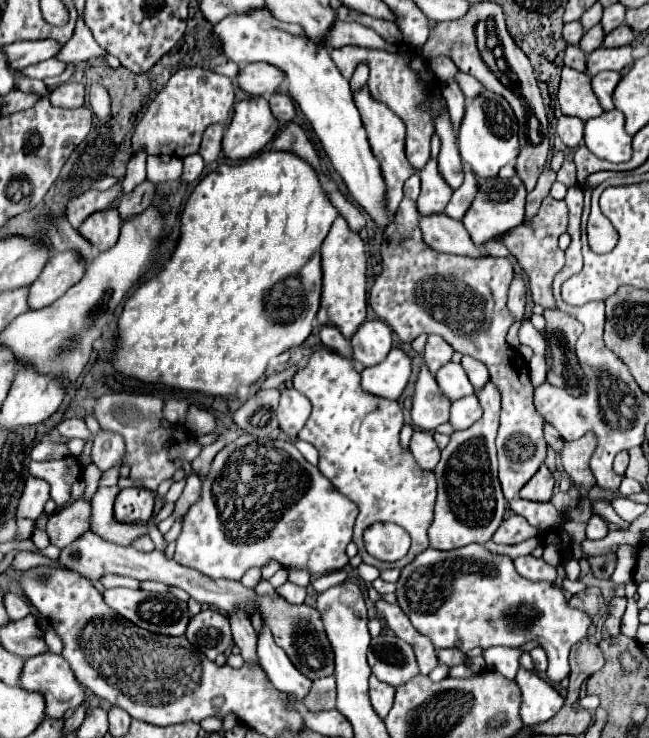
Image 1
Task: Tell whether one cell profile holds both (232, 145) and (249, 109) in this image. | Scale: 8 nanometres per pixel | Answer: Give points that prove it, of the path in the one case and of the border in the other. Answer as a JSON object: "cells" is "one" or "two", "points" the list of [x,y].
{"cells":"one","points":[[230,136],[249,125]]}

